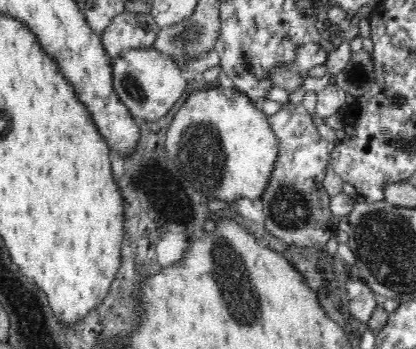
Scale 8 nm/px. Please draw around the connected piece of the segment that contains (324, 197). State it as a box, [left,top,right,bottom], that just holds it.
[260,101,338,249]

